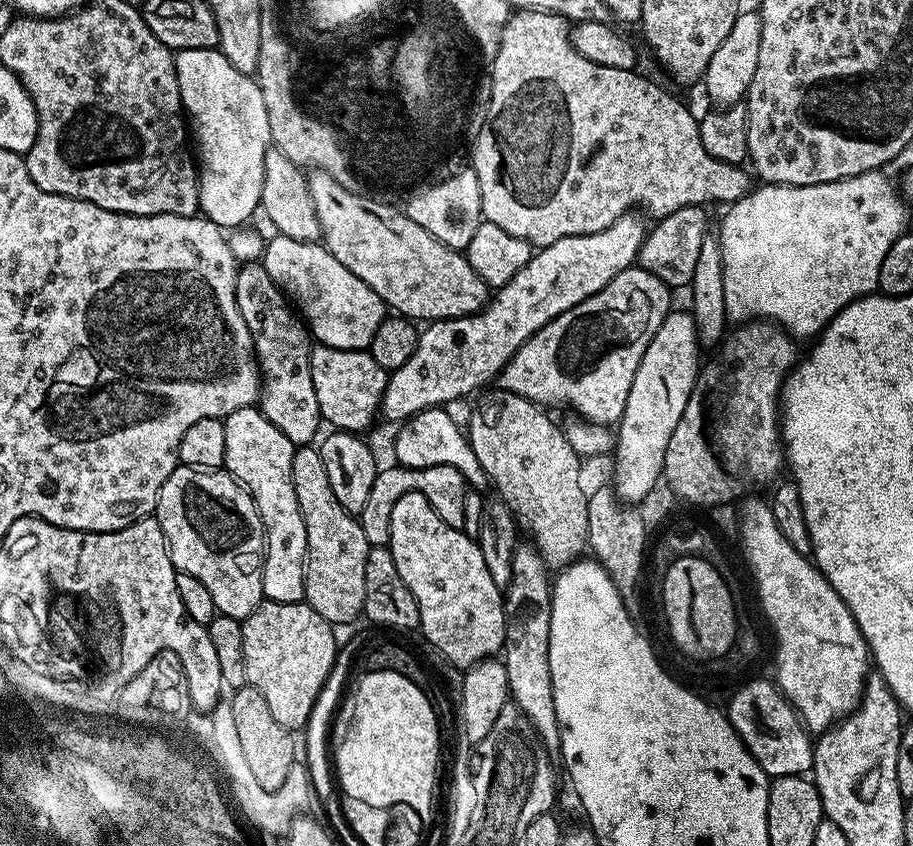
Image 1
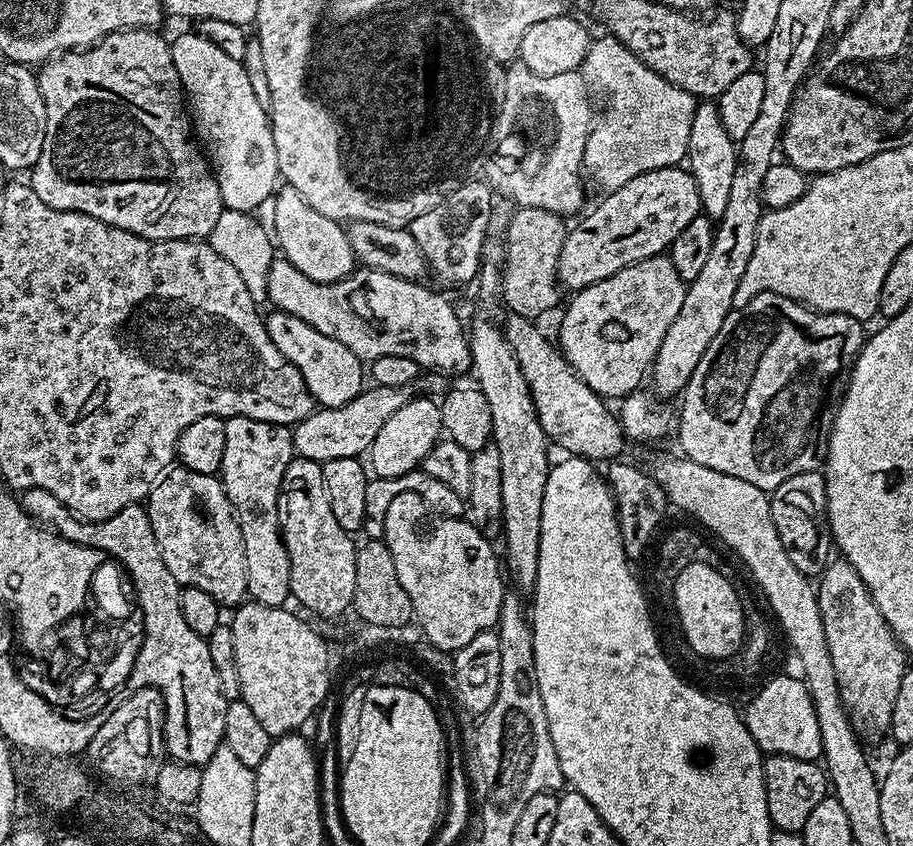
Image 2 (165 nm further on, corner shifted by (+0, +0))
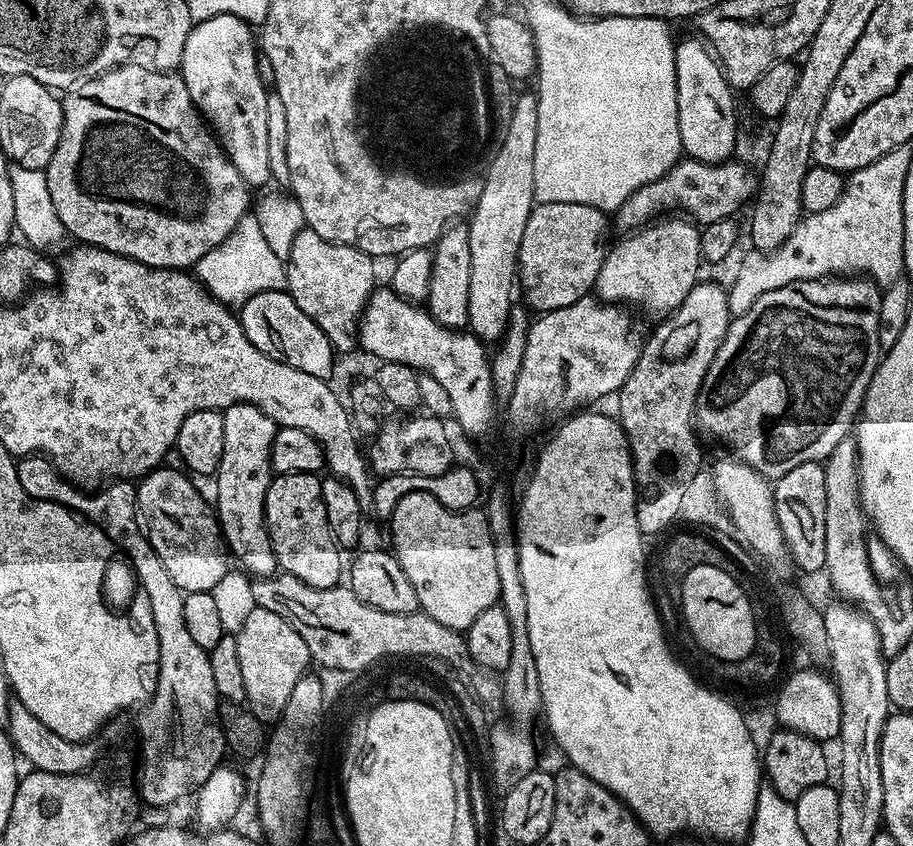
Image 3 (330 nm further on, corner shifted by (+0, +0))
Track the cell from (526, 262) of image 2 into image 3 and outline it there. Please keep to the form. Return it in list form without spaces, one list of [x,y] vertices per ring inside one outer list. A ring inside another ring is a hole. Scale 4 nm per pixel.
[[[552,202],[533,207],[522,234],[518,265],[518,282],[529,309],[537,313],[562,309],[593,291],[606,255],[606,220],[603,211],[582,203]]]

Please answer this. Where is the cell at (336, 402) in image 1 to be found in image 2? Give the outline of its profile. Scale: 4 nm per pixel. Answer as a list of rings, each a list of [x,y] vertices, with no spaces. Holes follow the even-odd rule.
[[[272,310],[269,313],[266,316],[266,323],[274,346],[278,346],[280,353],[302,374],[313,401],[319,407],[346,406],[346,402],[350,402],[364,391],[365,365],[359,356],[354,355],[346,346],[342,346],[342,342],[326,338],[326,334],[318,334],[318,330],[314,330],[314,326],[306,326],[302,318],[294,318],[279,310]]]

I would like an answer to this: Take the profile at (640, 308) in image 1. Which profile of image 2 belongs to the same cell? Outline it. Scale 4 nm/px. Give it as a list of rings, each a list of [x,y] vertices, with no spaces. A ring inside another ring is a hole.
[[[661,254],[654,258],[646,258],[637,264],[626,266],[622,270],[618,270],[618,274],[614,274],[594,286],[579,289],[573,295],[576,297],[569,302],[568,309],[565,310],[564,317],[560,320],[560,340],[558,339],[558,347],[564,353],[564,357],[568,359],[568,365],[582,378],[582,382],[586,382],[586,386],[590,386],[590,390],[594,390],[602,397],[611,398],[611,396],[616,396],[615,398],[623,398],[637,391],[643,385],[640,383],[643,380],[645,383],[646,377],[649,375],[651,366],[656,360],[658,350],[662,346],[662,338],[666,334],[666,330],[670,330],[670,322],[674,322],[674,318],[678,318],[678,310],[682,310],[685,287],[686,281],[680,277],[678,270],[674,270],[671,259],[667,255]]]

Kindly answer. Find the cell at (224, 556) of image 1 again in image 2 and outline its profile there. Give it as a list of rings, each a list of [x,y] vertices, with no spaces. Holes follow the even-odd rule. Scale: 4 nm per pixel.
[[[173,467],[160,477],[160,483],[152,489],[146,501],[150,526],[160,547],[166,570],[185,588],[206,590],[221,606],[236,606],[248,596],[246,554],[242,542],[240,519],[226,494],[223,483],[216,476],[198,474],[189,468]]]

